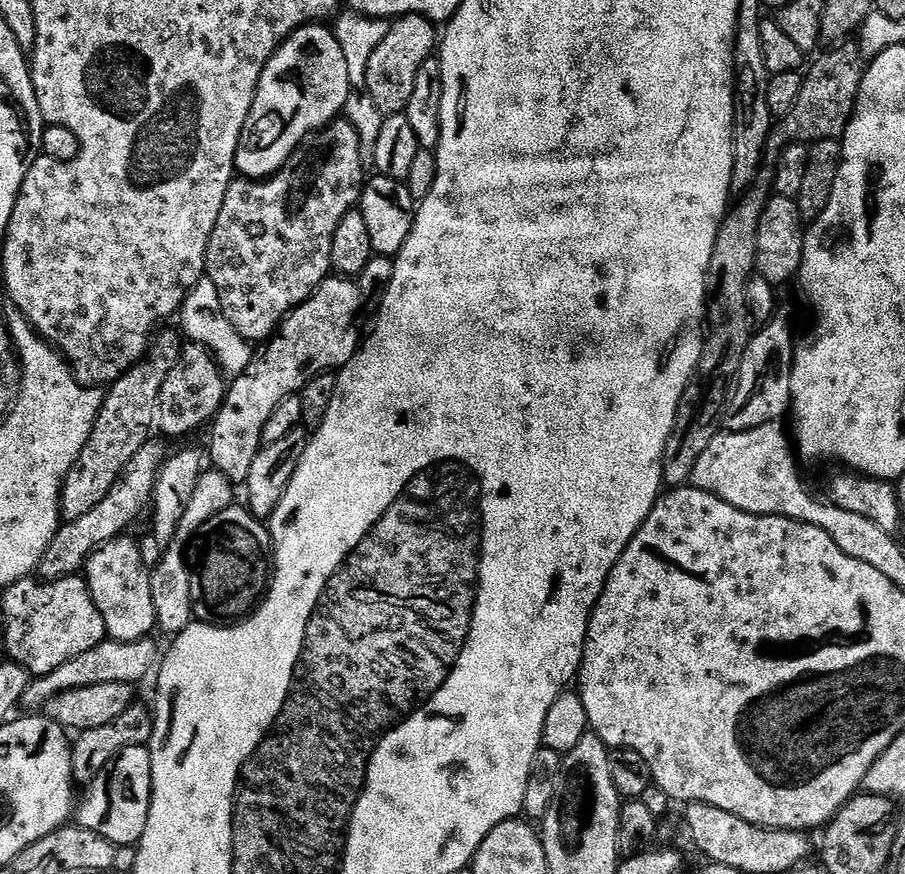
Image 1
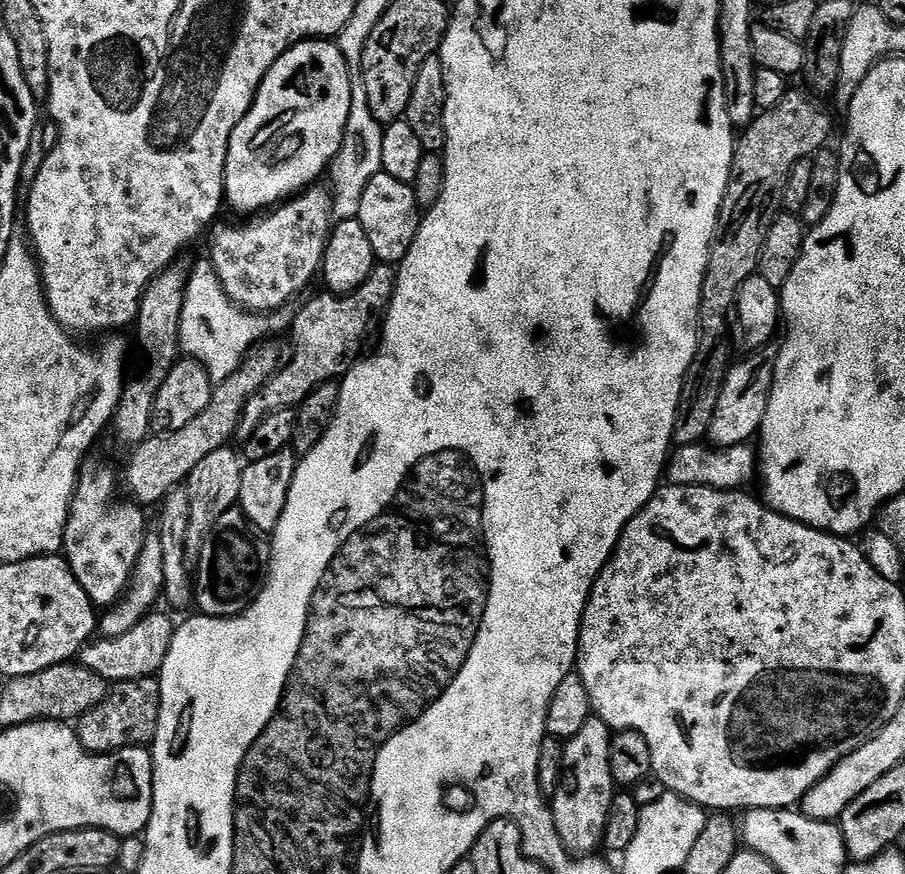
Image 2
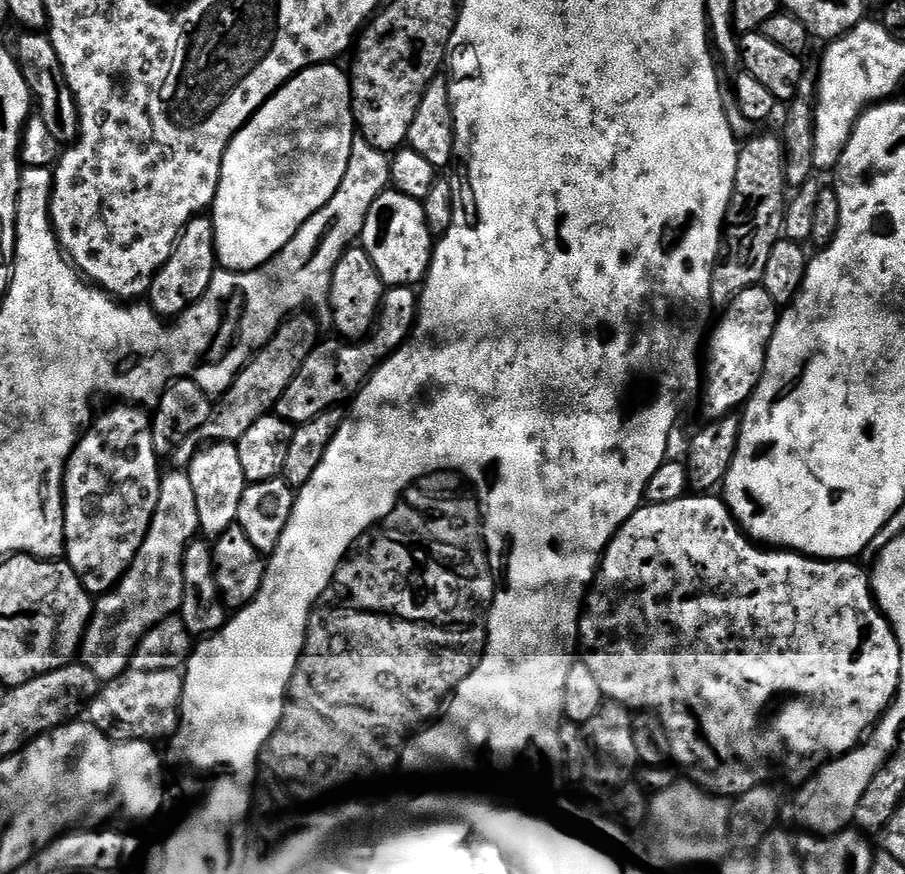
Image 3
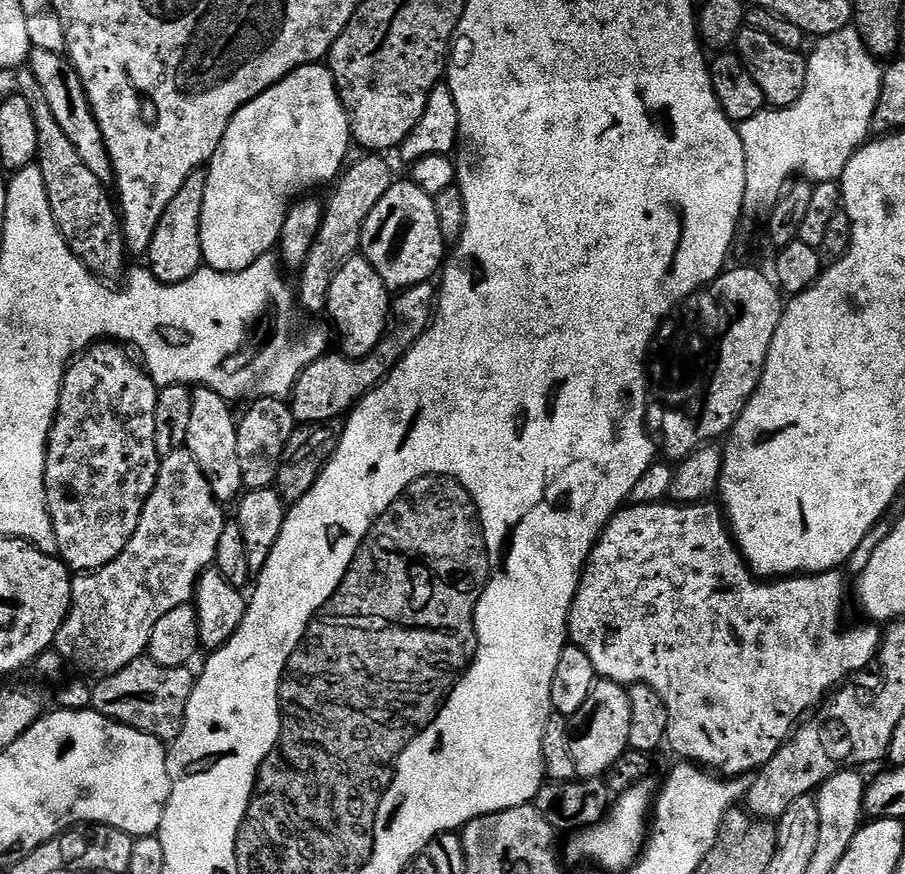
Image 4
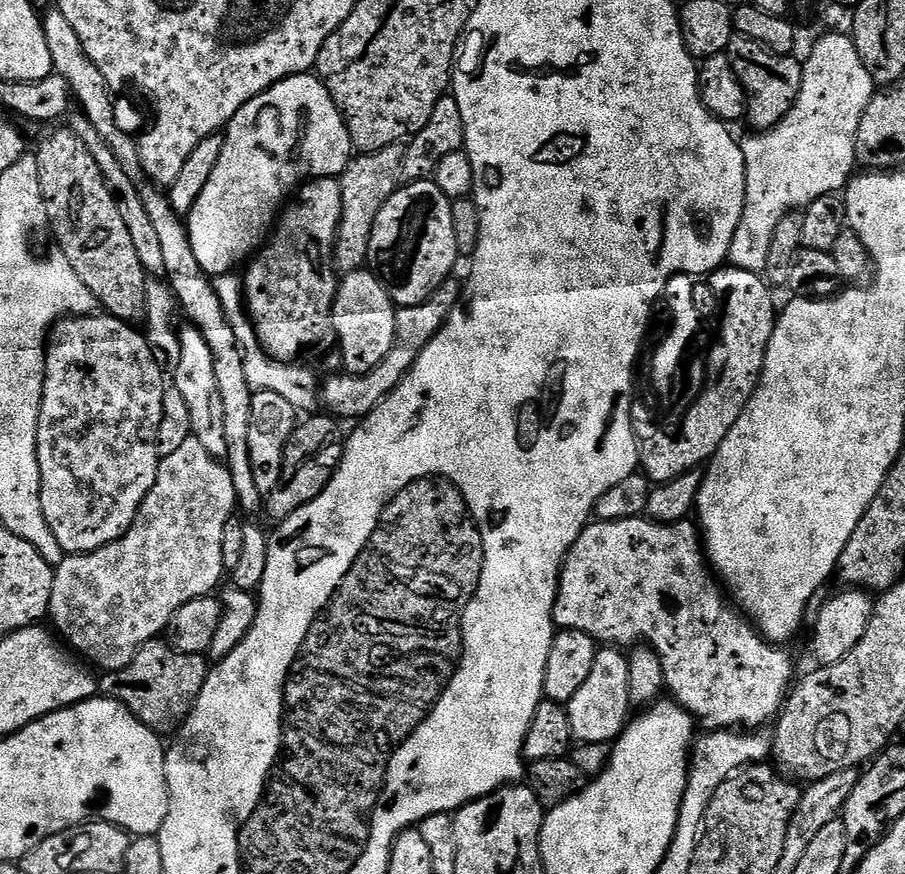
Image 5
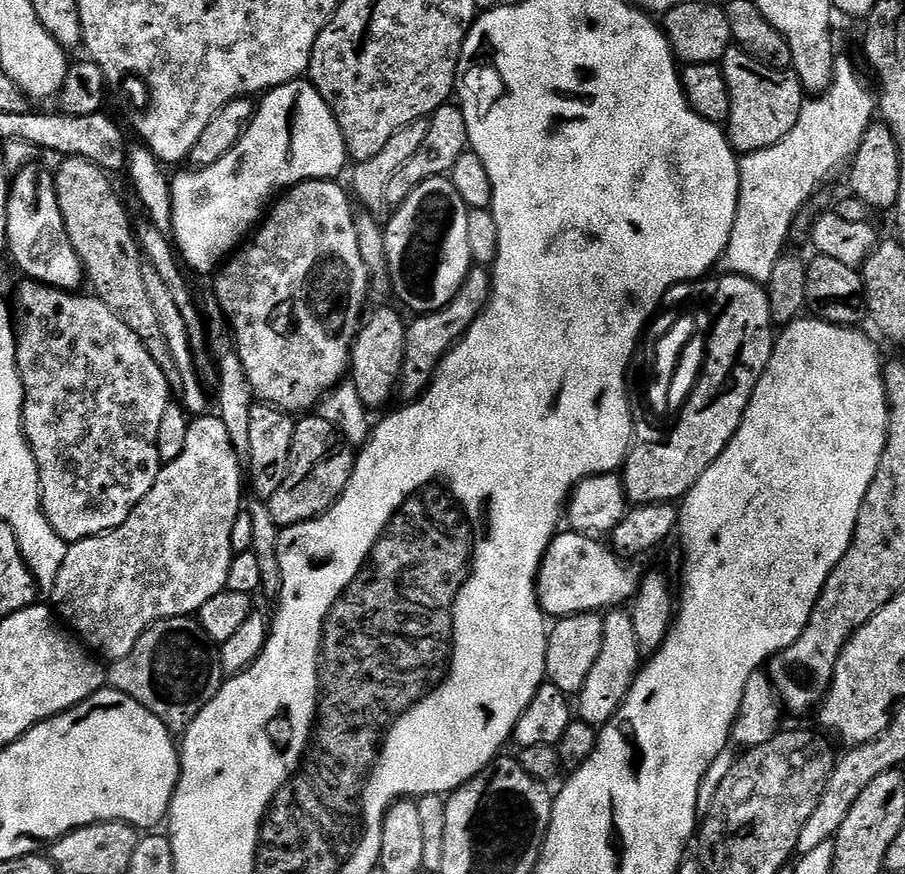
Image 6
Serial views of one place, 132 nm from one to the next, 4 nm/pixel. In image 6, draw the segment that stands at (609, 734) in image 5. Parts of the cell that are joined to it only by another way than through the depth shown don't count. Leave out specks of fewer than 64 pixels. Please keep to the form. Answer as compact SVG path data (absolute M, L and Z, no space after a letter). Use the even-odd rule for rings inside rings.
M609 611L604 616L602 651L598 654L598 662L594 662L594 666L590 669L590 674L578 694L579 719L597 726L602 726L606 721L612 720L616 711L622 706L626 694L632 688L633 682L636 681L636 674L641 667L642 653L638 646L638 638L634 634L631 611Z

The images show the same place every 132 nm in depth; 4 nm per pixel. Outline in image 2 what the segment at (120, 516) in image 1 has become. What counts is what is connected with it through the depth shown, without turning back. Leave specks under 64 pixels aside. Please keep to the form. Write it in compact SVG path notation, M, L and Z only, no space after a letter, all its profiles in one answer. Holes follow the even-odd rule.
M264 347L253 348L245 356L237 372L230 374L230 378L213 387L210 406L206 406L206 410L202 410L202 414L198 414L194 422L186 422L186 426L182 426L182 430L177 432L149 435L148 439L131 449L132 457L128 460L128 469L122 472L122 480L123 483L124 480L128 483L127 495L137 505L159 505L165 496L170 495L175 488L181 487L187 481L194 466L198 466L198 462L210 458L214 450L229 443L228 438L235 430L238 418L241 419L248 399L281 367L282 356L280 360L279 350Z

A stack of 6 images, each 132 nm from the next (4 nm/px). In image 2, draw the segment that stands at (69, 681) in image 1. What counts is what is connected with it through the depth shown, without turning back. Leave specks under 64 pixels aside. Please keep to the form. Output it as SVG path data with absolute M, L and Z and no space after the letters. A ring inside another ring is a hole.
M156 610L139 620L129 632L118 638L113 640L97 639L95 643L85 647L79 653L78 660L91 672L109 682L147 680L155 677L159 673L162 662L166 662L166 654L170 650L173 631L174 624L171 624L160 613L160 610Z

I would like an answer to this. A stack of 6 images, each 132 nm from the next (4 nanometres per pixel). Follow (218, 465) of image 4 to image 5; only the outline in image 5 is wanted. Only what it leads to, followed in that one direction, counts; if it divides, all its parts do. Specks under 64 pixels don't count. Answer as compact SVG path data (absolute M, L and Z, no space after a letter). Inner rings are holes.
M184 322L178 328L178 357L180 365L176 368L174 386L186 398L186 406L190 406L190 426L194 439L202 442L206 450L217 458L228 455L226 442L226 413L222 408L222 390L218 390L218 374L214 374L214 354L210 346L206 346L206 338L202 338L202 330Z

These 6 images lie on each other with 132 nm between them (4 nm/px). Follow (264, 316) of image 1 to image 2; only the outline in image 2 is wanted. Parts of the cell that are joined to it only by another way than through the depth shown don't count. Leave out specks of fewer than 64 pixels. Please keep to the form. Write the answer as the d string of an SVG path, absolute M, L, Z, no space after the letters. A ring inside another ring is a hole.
M313 186L287 199L263 214L253 215L237 228L224 228L212 240L210 259L220 285L233 304L252 314L273 314L289 307L291 301L311 282L317 279L324 262L324 248L328 244L332 220L333 194L327 187Z

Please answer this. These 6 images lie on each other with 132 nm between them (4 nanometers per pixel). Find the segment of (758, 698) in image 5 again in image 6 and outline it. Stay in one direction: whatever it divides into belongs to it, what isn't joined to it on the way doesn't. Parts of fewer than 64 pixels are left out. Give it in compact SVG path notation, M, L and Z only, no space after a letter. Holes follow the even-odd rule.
M571 530L557 531L536 575L536 597L548 618L573 616L583 612L603 613L624 606L640 588L641 569L631 568L603 539Z

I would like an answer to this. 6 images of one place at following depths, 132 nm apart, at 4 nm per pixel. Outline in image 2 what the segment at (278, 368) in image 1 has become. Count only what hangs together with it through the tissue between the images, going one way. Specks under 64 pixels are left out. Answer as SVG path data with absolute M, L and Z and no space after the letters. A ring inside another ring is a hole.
M383 262L372 269L370 278L357 292L337 298L332 294L316 296L304 309L297 311L290 321L292 327L292 357L264 385L248 399L243 415L263 418L269 414L283 413L283 408L300 404L315 388L339 381L350 365L361 355L360 347L372 331L377 331L382 317L387 313L396 289L395 267Z

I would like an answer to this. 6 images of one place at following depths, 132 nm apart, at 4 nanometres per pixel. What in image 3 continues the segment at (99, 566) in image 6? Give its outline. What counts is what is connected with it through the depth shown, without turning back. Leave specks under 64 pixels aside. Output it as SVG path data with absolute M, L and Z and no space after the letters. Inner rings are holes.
M165 471L160 477L158 506L132 565L124 572L124 577L115 588L103 593L95 601L92 618L80 641L79 663L85 664L96 675L97 681L107 682L129 671L136 643L155 624L180 611L184 593L184 550L197 539L200 523L197 503L194 502L194 488L190 486L187 471L172 471L176 472Z

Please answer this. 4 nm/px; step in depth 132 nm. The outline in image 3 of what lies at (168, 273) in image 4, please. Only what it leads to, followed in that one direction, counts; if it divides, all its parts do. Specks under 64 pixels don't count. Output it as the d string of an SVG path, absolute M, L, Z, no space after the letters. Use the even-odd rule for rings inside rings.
M199 214L180 231L180 237L172 247L172 253L154 274L146 293L148 307L161 318L179 316L190 305L204 297L212 275L217 269L216 235L212 217L208 214Z

